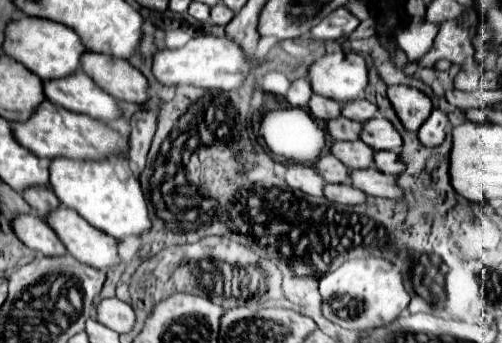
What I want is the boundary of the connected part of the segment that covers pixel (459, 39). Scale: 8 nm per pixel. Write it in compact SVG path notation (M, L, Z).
M456 21L440 23L440 31L434 39L434 47L418 61L422 67L432 67L438 59L448 59L452 65L462 65L474 55L470 31L458 27Z

